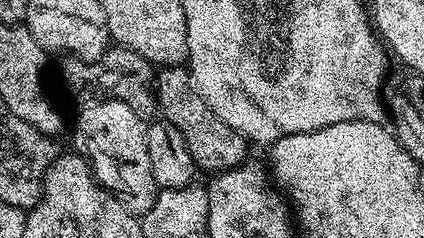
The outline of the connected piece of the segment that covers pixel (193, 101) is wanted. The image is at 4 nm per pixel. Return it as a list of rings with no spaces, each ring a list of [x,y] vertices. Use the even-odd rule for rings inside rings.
[[[188,66],[160,68],[155,75],[155,90],[160,118],[166,119],[168,123],[175,125],[175,129],[179,129],[179,133],[183,133],[183,141],[187,141],[187,149],[191,152],[193,164],[198,172],[230,171],[231,168],[246,162],[246,139],[239,133],[235,133],[231,125],[219,121],[215,113],[211,113],[207,101],[203,101],[203,97],[199,97],[195,89]]]

